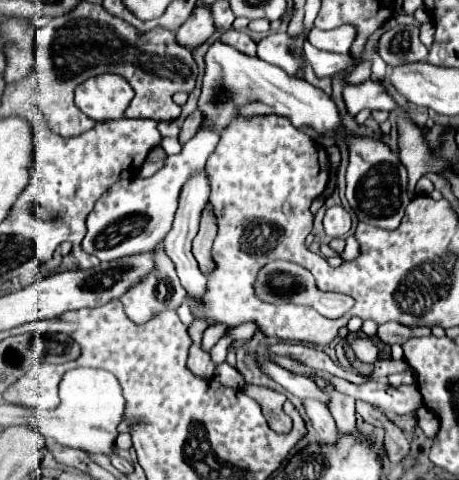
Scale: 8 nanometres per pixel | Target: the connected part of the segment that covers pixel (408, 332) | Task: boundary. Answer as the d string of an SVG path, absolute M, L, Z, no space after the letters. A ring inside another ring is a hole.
M383 323L383 325L379 325L377 335L387 345L393 345L393 343L401 345L409 337L431 335L431 329L429 327L407 327L407 325L401 325L401 323Z

